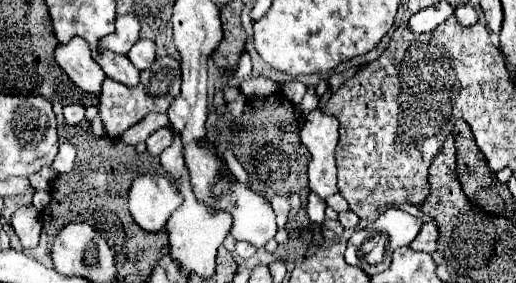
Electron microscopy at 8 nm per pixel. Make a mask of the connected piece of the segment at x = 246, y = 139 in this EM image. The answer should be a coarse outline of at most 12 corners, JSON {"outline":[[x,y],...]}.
{"outline":[[286,96],[254,98],[232,134],[210,108],[206,132],[230,148],[254,192],[302,198],[286,228],[310,228],[300,142]]}

